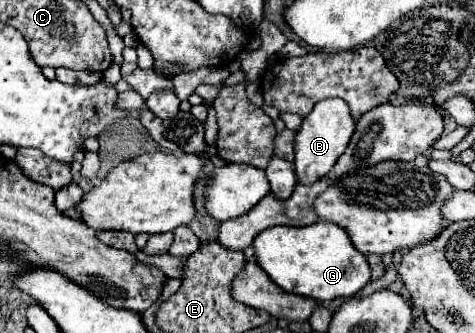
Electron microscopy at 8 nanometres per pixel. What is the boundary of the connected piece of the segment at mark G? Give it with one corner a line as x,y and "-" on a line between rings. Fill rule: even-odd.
330,222
310,226
274,226
254,238
254,258
282,290
314,298
318,302
346,298
370,282
370,266
362,252
350,244
344,228

